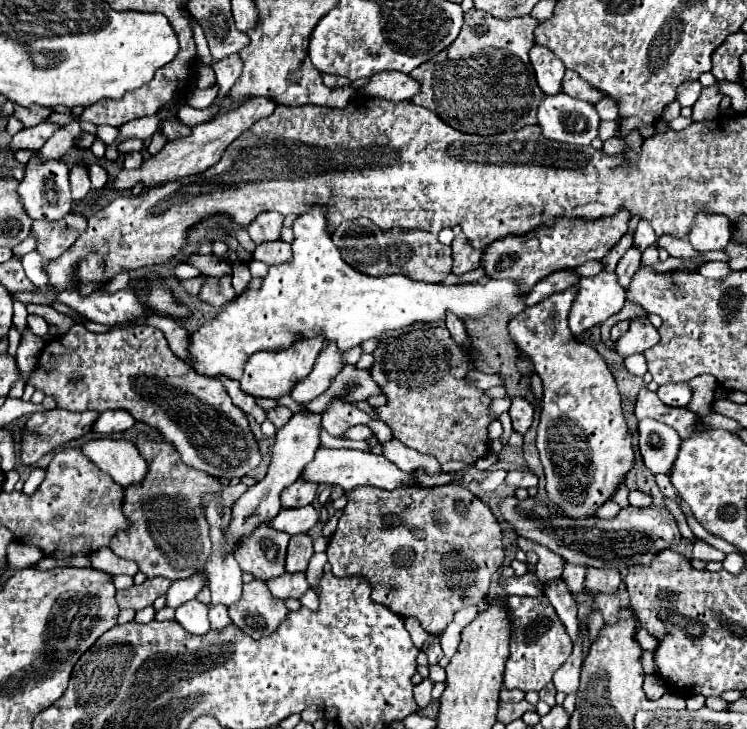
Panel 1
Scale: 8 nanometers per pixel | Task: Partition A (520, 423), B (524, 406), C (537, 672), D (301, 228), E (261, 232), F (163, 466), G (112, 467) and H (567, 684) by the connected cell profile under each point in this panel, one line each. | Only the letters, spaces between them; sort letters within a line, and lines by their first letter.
A B
C
D
E
F
G
H

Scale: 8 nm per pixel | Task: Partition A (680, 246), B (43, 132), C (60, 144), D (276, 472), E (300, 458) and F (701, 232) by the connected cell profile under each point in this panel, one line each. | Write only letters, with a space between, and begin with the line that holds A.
A
B
C
D E
F

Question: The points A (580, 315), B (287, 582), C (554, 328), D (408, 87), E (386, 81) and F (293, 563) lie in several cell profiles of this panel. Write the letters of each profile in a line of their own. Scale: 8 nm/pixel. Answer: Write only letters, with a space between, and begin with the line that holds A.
A
B
C
D E
F

